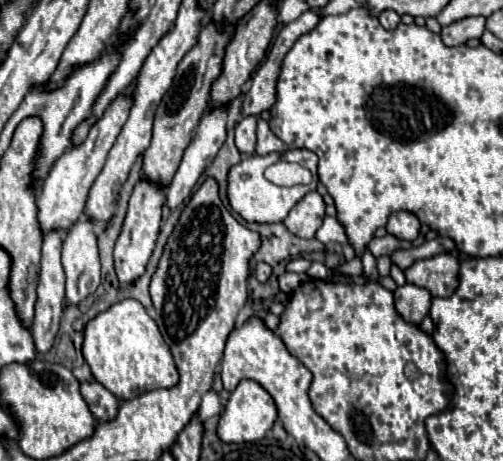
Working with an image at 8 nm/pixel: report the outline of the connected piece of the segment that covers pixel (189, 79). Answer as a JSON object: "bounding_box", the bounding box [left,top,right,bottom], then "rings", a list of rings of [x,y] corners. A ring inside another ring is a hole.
{"bounding_box":[142,22,234,188],"rings":[[[208,22],[204,26],[204,30],[202,30],[202,36],[198,38],[198,44],[178,64],[176,78],[174,78],[170,90],[166,92],[166,96],[162,98],[158,110],[156,110],[152,144],[144,152],[142,180],[158,184],[160,188],[168,188],[168,184],[172,182],[172,176],[174,176],[174,172],[176,172],[176,168],[178,168],[178,164],[182,160],[182,154],[190,144],[190,140],[194,136],[194,130],[200,124],[202,114],[208,108],[210,86],[220,74],[224,48],[226,48],[226,44],[230,40],[232,30],[234,28],[230,26],[226,32],[220,32],[220,30],[216,30],[214,22]]]}

